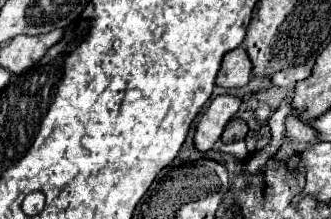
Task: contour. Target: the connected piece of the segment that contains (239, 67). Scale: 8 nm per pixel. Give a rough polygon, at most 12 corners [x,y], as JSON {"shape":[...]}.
{"shape":[[244,47],[228,51],[216,75],[220,87],[244,87],[252,63]]}

